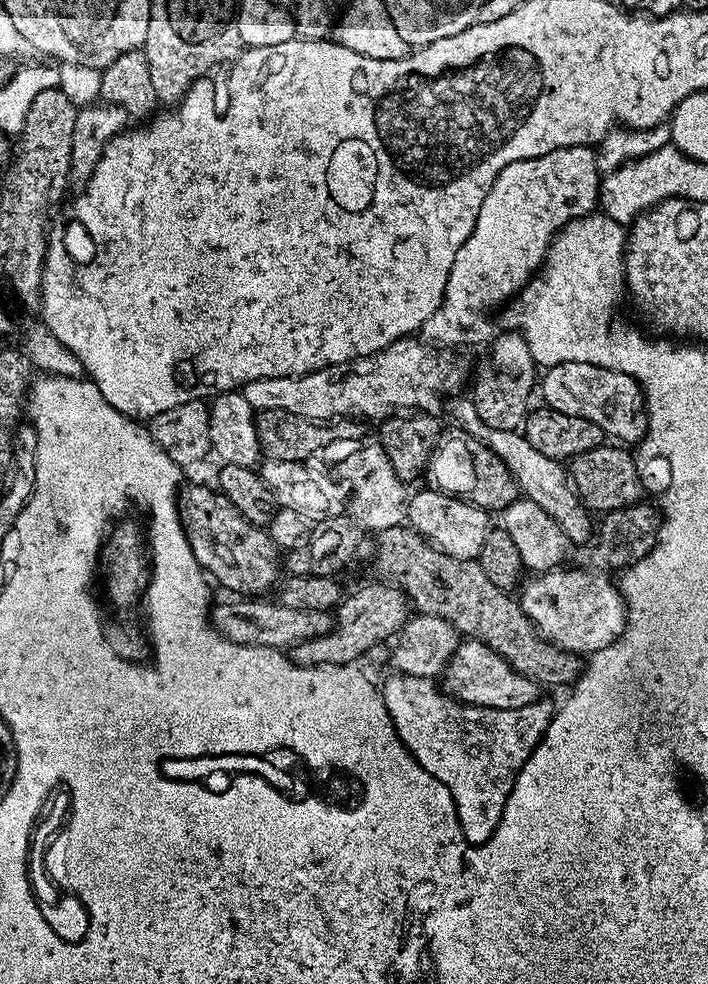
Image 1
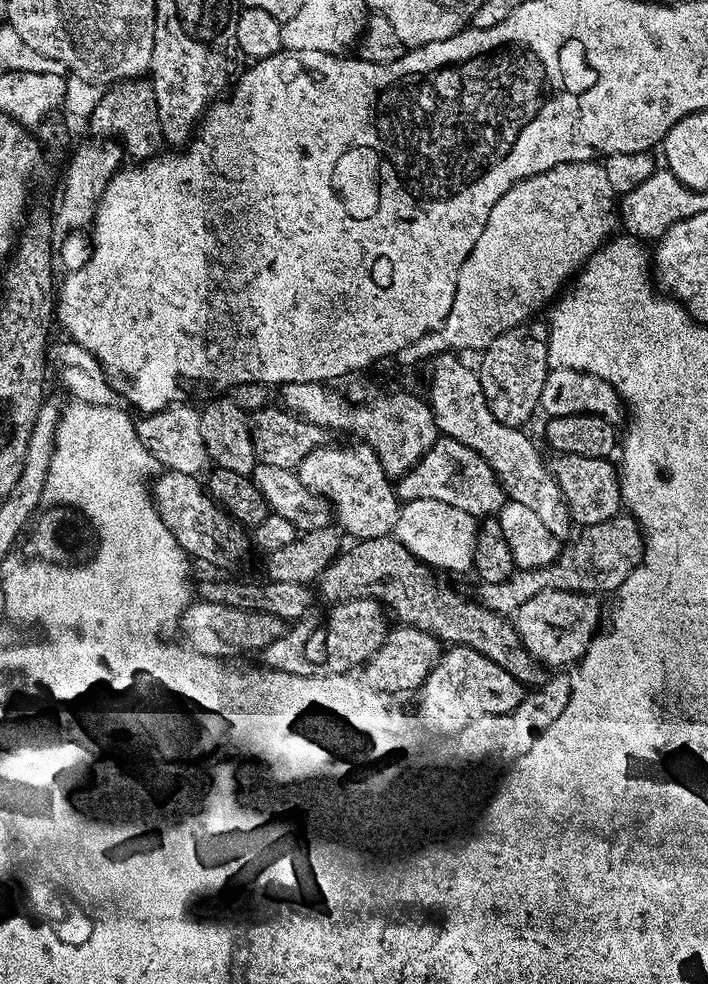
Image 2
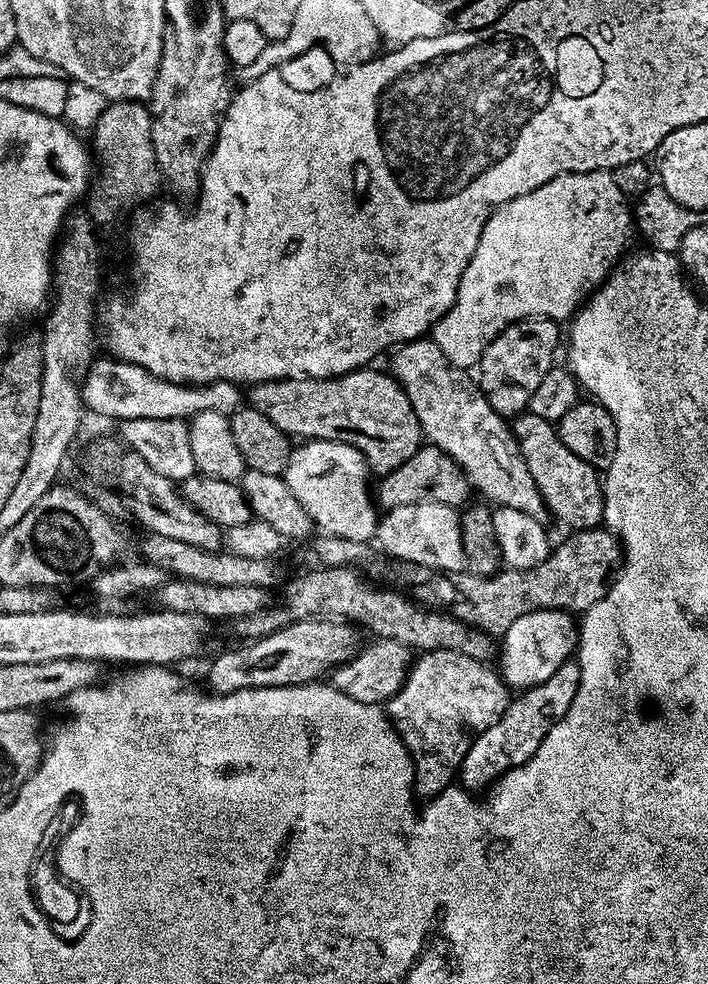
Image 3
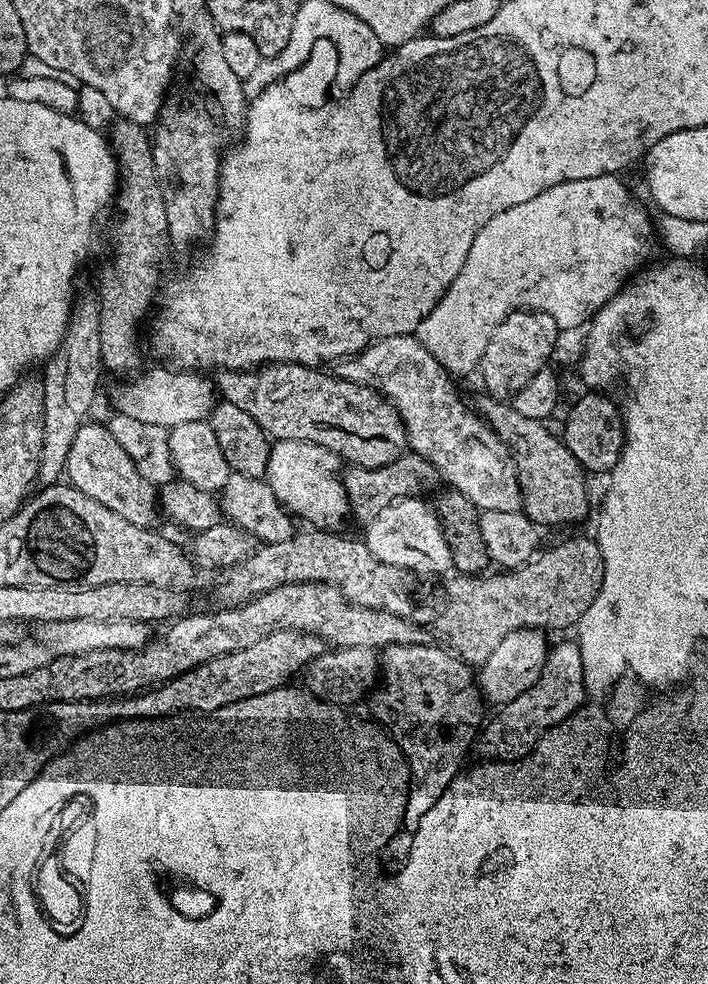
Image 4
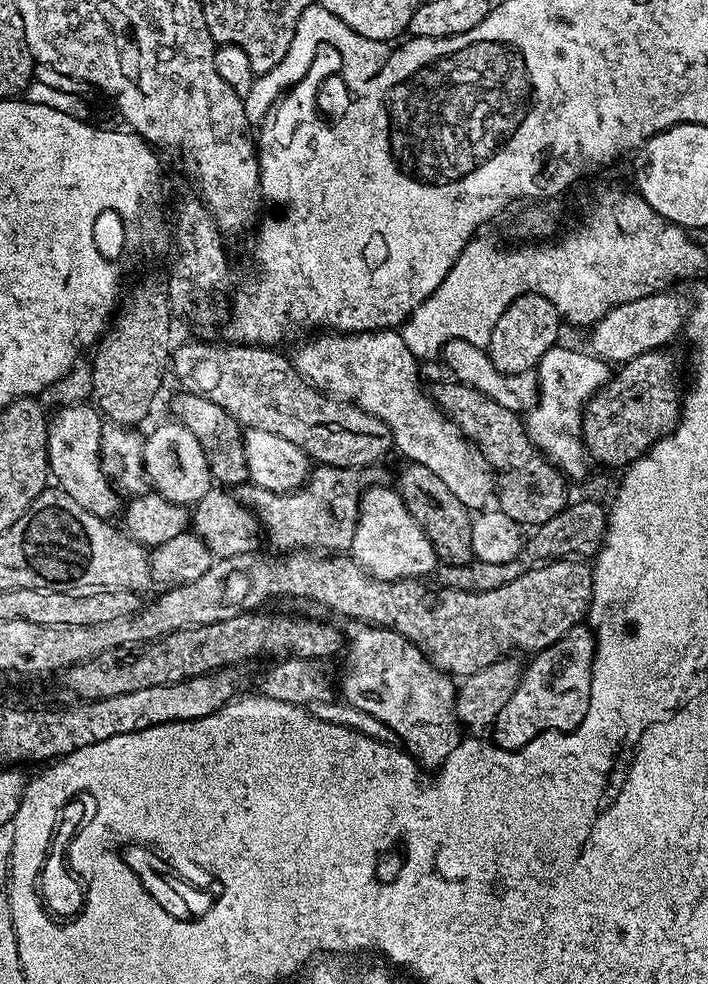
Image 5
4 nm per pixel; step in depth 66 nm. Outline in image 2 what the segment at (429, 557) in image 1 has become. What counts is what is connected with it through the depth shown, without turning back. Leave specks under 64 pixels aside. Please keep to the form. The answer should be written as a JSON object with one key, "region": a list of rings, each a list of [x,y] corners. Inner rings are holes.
{"region":[[[395,535],[370,538],[353,543],[353,545],[353,548],[345,547],[340,555],[330,561],[322,570],[318,587],[328,602],[357,600],[368,596],[372,600],[380,601],[395,619],[397,616],[396,620],[401,625],[428,631],[448,646],[478,650],[478,654],[486,654],[486,658],[490,658],[492,662],[498,662],[498,666],[502,666],[502,670],[506,670],[514,679],[519,680],[525,686],[539,686],[544,683],[545,669],[524,649],[520,635],[516,633],[516,625],[507,615],[491,612],[475,599],[472,599],[473,601],[467,600],[462,593],[455,592],[446,581],[439,580],[435,576],[437,573],[411,553],[402,542],[396,539]]]}

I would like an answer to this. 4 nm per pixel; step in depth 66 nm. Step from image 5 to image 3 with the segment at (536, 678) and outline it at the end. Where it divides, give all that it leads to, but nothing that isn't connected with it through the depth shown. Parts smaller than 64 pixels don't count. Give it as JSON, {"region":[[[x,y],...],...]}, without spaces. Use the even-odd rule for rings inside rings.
{"region":[[[569,662],[550,674],[546,682],[521,691],[517,695],[520,697],[517,700],[515,697],[509,703],[506,714],[500,717],[500,721],[472,740],[468,759],[460,764],[459,783],[469,790],[484,790],[511,768],[525,764],[536,753],[550,729],[566,714],[566,710],[570,710],[570,702],[574,702],[574,694],[578,694],[579,685],[580,665]]]}

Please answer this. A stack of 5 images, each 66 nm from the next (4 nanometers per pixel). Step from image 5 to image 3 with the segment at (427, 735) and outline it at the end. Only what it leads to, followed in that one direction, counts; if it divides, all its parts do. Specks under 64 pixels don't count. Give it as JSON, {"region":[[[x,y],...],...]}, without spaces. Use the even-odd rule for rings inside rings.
{"region":[[[441,648],[417,655],[411,661],[400,691],[386,701],[386,715],[412,756],[412,765],[416,771],[415,795],[435,798],[445,792],[457,779],[460,764],[468,759],[468,752],[472,748],[468,731],[479,734],[494,726],[500,721],[500,717],[506,714],[509,703],[510,689],[491,663],[475,660],[461,652]]]}

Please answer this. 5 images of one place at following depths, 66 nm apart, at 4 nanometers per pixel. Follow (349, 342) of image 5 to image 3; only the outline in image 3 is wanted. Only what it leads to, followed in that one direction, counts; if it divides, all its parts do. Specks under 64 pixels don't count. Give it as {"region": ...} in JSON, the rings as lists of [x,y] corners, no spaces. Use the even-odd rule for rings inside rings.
{"region":[[[431,338],[410,340],[407,344],[401,344],[391,353],[391,356],[391,375],[395,377],[397,383],[404,388],[405,394],[410,398],[414,406],[414,414],[420,423],[420,429],[424,432],[424,440],[429,445],[444,451],[464,472],[471,487],[485,496],[481,496],[485,501],[499,507],[513,507],[514,510],[520,510],[523,514],[536,519],[538,523],[547,525],[550,513],[544,504],[543,494],[538,490],[534,478],[530,476],[526,458],[520,453],[520,443],[512,435],[509,421],[499,416],[490,406],[490,402],[480,390],[479,383],[473,377],[471,380],[465,369],[448,361],[446,354],[442,354],[436,341]]]}

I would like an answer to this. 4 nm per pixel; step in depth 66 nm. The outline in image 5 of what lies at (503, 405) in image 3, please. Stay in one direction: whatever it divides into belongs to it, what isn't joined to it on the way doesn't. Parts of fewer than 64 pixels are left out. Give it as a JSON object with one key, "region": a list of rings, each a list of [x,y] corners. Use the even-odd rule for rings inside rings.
{"region":[[[529,294],[520,296],[494,322],[494,330],[490,334],[486,345],[486,351],[494,366],[506,375],[522,374],[531,372],[539,365],[542,354],[550,350],[557,343],[560,336],[560,324],[562,318],[556,312],[554,305],[546,298]]]}

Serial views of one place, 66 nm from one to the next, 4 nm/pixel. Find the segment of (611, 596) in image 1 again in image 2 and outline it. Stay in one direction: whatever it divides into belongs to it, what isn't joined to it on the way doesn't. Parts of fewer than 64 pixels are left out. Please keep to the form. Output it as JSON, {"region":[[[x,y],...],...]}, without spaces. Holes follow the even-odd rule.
{"region":[[[546,588],[534,594],[528,602],[522,602],[514,614],[514,623],[524,649],[541,665],[552,667],[552,670],[563,669],[560,668],[563,664],[575,665],[584,657],[593,636],[601,627],[600,604],[596,600],[599,599],[595,595],[586,592]]]}

